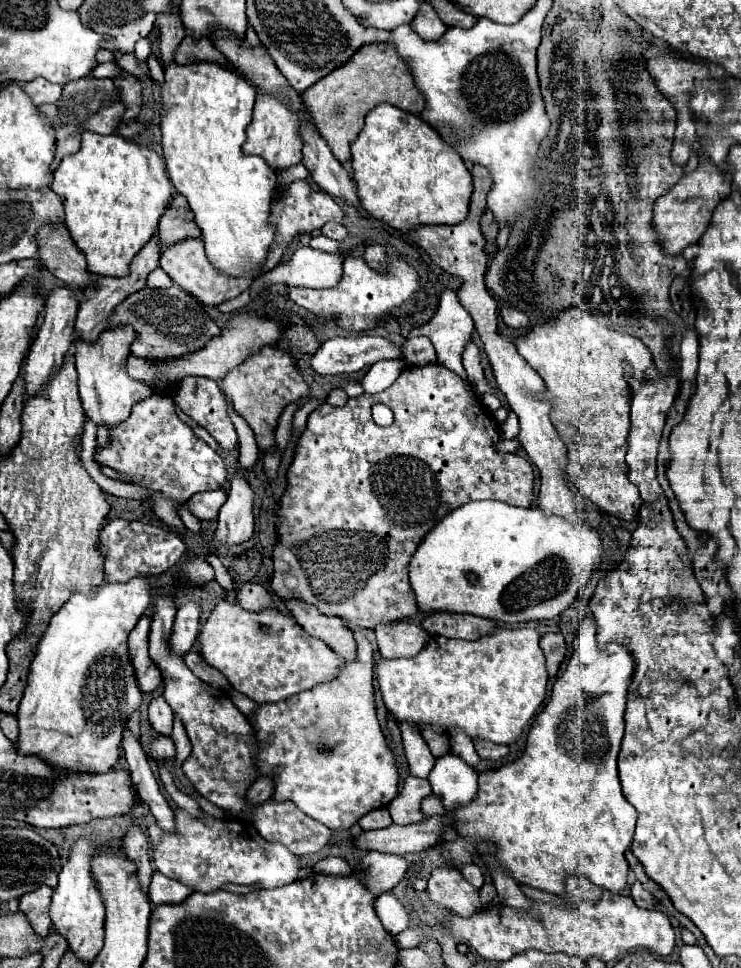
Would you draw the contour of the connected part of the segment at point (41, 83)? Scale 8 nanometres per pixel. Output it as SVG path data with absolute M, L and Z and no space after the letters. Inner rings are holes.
M37 78L37 80L25 82L23 90L33 98L35 104L51 104L51 102L57 102L61 98L63 86L61 84L51 84L43 78Z

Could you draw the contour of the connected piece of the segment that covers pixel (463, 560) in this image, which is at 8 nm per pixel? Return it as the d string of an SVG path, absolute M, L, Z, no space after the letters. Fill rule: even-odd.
M483 500L469 502L445 516L421 542L409 564L409 578L417 604L425 612L469 612L475 616L501 620L501 622L527 622L549 620L569 608L581 590L587 588L593 574L601 568L601 536L581 520L579 526L569 520L545 514L541 508L521 508L499 502Z

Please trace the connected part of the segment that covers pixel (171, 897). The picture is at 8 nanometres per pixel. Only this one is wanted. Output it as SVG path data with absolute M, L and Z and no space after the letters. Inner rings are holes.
M153 870L151 884L149 884L149 900L151 900L151 904L155 904L155 906L181 904L191 894L193 894L193 890L189 890L183 884L177 884L171 878L161 876L161 872Z

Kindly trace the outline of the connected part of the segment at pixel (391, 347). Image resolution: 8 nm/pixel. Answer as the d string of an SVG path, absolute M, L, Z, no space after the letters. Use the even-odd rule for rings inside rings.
M335 336L329 338L327 342L323 342L323 346L315 352L315 356L311 358L311 366L315 368L315 372L319 374L329 374L329 376L339 376L339 374L351 374L351 372L359 372L367 366L373 366L375 362L381 360L397 360L397 362L405 362L403 356L403 346L393 344L387 338L381 336L355 336L355 338L345 338L345 336Z

